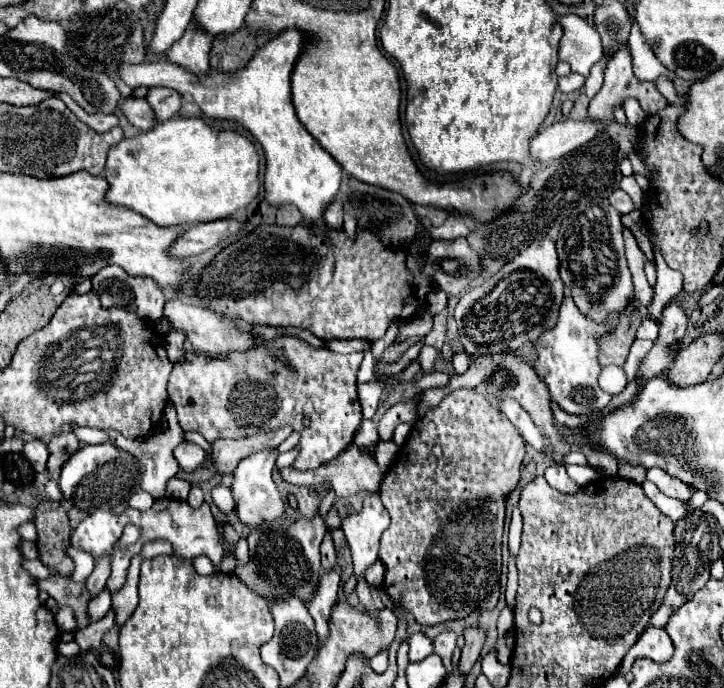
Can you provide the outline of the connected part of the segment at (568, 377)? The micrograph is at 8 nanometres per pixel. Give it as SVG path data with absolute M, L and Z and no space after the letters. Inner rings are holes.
M566 295L560 307L560 317L556 325L542 333L534 343L532 349L536 351L536 361L534 361L534 371L536 375L546 383L552 401L556 401L566 413L570 415L590 415L594 411L606 409L610 403L612 395L604 393L598 385L598 375L600 375L600 363L598 363L598 339L604 335L610 335L618 323L620 323L622 313L610 313L604 321L596 323L592 317L584 315L572 295Z

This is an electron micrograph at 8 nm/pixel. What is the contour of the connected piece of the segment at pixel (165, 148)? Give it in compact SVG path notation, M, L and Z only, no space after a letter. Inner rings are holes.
M180 117L168 119L168 121L156 125L154 129L150 129L146 133L140 133L140 135L136 135L132 139L122 139L118 145L114 145L108 151L108 161L106 161L104 177L106 177L108 185L110 185L108 191L106 191L106 195L104 195L106 203L110 203L110 205L122 205L126 209L132 209L132 211L140 213L142 217L150 219L158 227L178 227L178 229L184 229L184 227L190 227L190 225L198 225L198 223L216 221L216 219L226 219L232 213L236 213L238 209L250 205L252 199L260 191L260 181L258 181L258 153L256 153L256 147L252 145L250 139L246 139L244 135L240 135L236 131L218 131L218 129L212 129L202 119L180 119Z

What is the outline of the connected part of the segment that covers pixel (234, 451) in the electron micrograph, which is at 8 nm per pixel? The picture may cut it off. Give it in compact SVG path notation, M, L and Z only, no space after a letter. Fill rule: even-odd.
M276 429L276 433L262 433L256 437L244 437L244 439L230 439L230 441L214 441L212 443L212 453L208 453L208 465L218 473L218 475L232 475L236 465L258 451L268 451L276 449L292 429Z

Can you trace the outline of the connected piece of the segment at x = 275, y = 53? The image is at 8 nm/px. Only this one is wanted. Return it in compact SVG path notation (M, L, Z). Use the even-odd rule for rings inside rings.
M286 29L262 49L258 49L244 69L238 73L222 75L210 71L208 77L188 77L184 69L168 61L130 65L122 63L118 67L118 77L132 89L138 87L168 87L178 93L192 93L194 101L200 105L202 113L214 121L232 121L246 129L262 147L266 157L264 173L264 201L274 207L296 205L306 221L320 221L328 205L334 201L340 181L342 167L336 159L326 153L318 141L302 127L294 113L292 93L290 93L290 73L304 47L306 35L298 29Z

